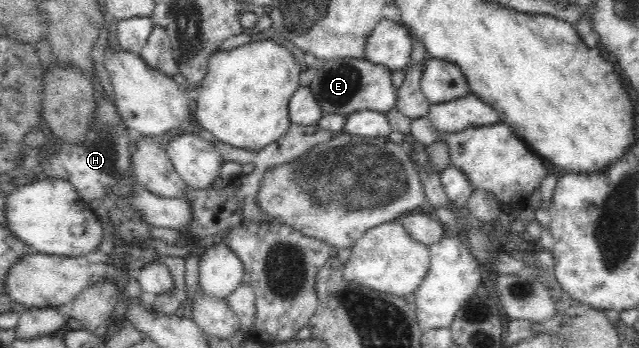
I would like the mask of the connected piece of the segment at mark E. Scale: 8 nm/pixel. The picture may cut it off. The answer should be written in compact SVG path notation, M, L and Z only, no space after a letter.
M338 58L324 62L324 70L318 72L310 86L323 114L350 115L368 109L388 114L396 108L397 90L392 85L392 71L388 67L372 64L364 58Z

